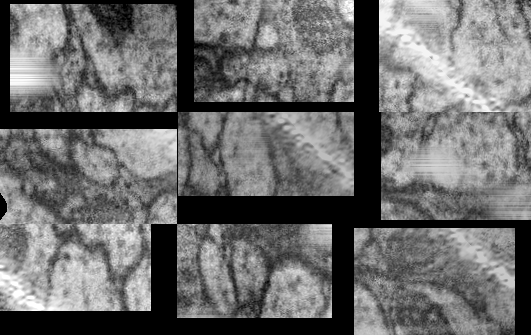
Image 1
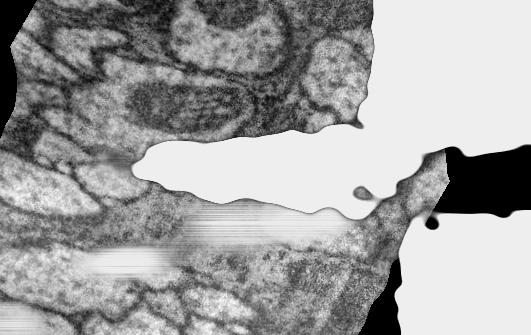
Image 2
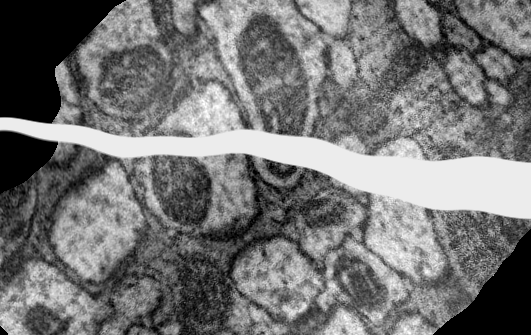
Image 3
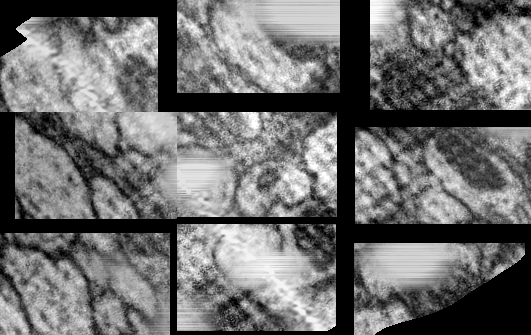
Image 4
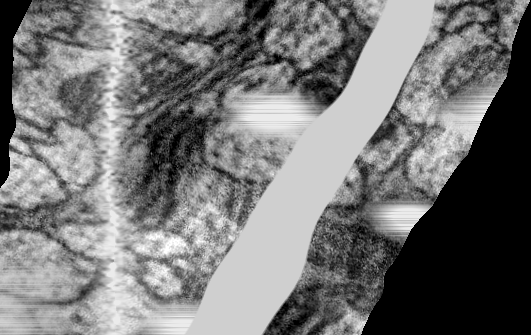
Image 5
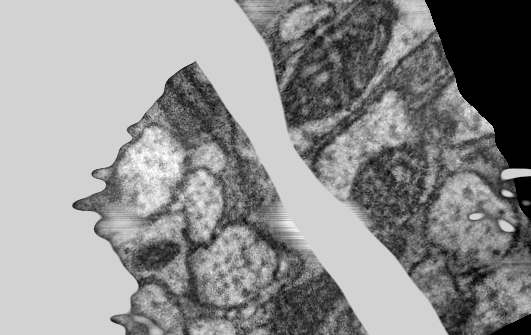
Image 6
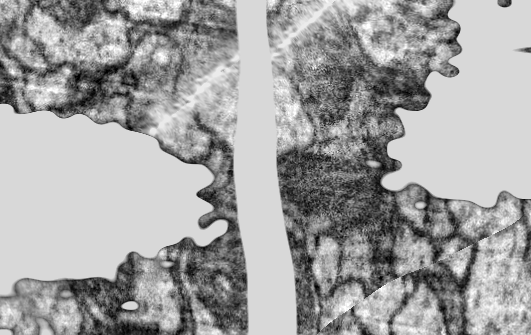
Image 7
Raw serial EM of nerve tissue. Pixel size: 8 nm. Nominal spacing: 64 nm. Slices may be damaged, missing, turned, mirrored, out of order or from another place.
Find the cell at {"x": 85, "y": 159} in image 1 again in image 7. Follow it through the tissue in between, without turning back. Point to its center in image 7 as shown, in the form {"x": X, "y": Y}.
{"x": 55, "y": 89}

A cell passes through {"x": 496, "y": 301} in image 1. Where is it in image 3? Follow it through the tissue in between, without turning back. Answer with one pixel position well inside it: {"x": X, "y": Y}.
{"x": 343, "y": 70}

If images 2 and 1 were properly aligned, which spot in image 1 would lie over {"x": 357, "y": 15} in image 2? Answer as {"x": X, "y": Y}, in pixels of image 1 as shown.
{"x": 307, "y": 10}

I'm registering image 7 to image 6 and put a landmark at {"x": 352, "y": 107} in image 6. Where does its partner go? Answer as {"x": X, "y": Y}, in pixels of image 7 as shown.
{"x": 180, "y": 268}

